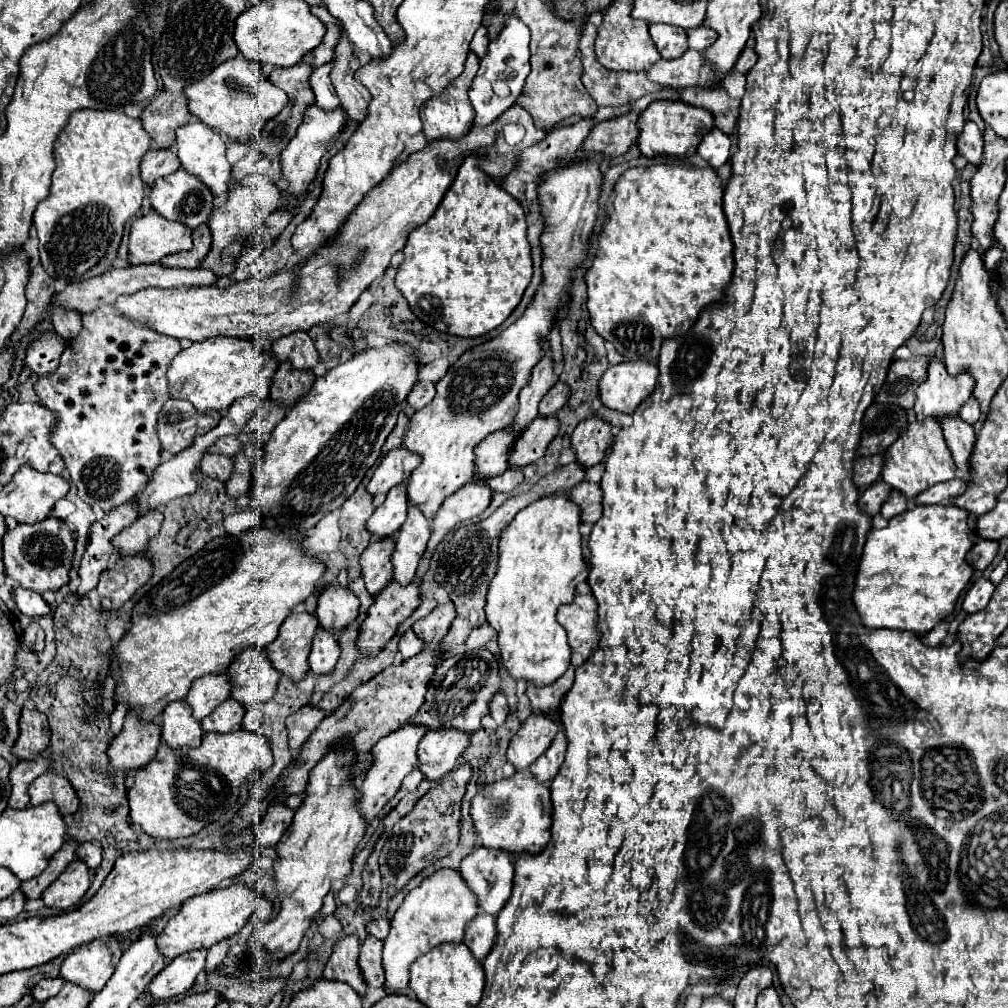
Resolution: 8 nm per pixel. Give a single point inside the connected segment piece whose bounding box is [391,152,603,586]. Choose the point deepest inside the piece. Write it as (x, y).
(479, 394)

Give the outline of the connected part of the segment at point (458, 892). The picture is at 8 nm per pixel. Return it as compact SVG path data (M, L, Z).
M437 870L413 888L391 918L389 936L383 940L385 988L403 990L409 986L409 966L421 954L443 942L461 942L465 924L479 912L475 894L455 870Z

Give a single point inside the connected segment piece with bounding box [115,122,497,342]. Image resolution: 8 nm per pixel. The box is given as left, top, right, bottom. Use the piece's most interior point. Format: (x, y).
(331, 281)

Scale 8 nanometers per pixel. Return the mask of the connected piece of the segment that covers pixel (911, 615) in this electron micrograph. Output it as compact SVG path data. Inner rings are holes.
M953 504L917 506L905 510L901 516L889 520L881 530L871 530L863 546L863 554L857 566L857 580L853 590L853 604L867 628L889 628L899 632L913 632L923 636L935 628L939 620L949 616L963 588L973 576L973 568L965 562L965 554L971 550L971 530L967 526L969 514Z

